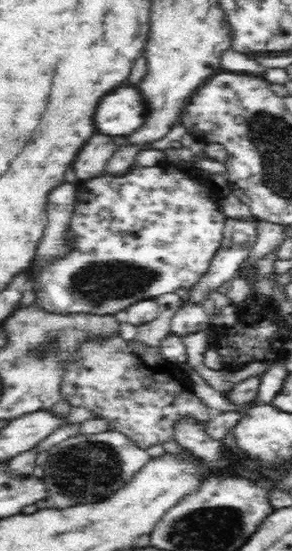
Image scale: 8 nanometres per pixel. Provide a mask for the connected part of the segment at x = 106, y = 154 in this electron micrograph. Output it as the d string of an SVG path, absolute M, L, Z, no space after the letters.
M102 134L92 136L82 148L82 152L78 154L78 160L74 160L76 176L80 180L98 176L116 150L118 150L118 144L110 136L102 136Z

